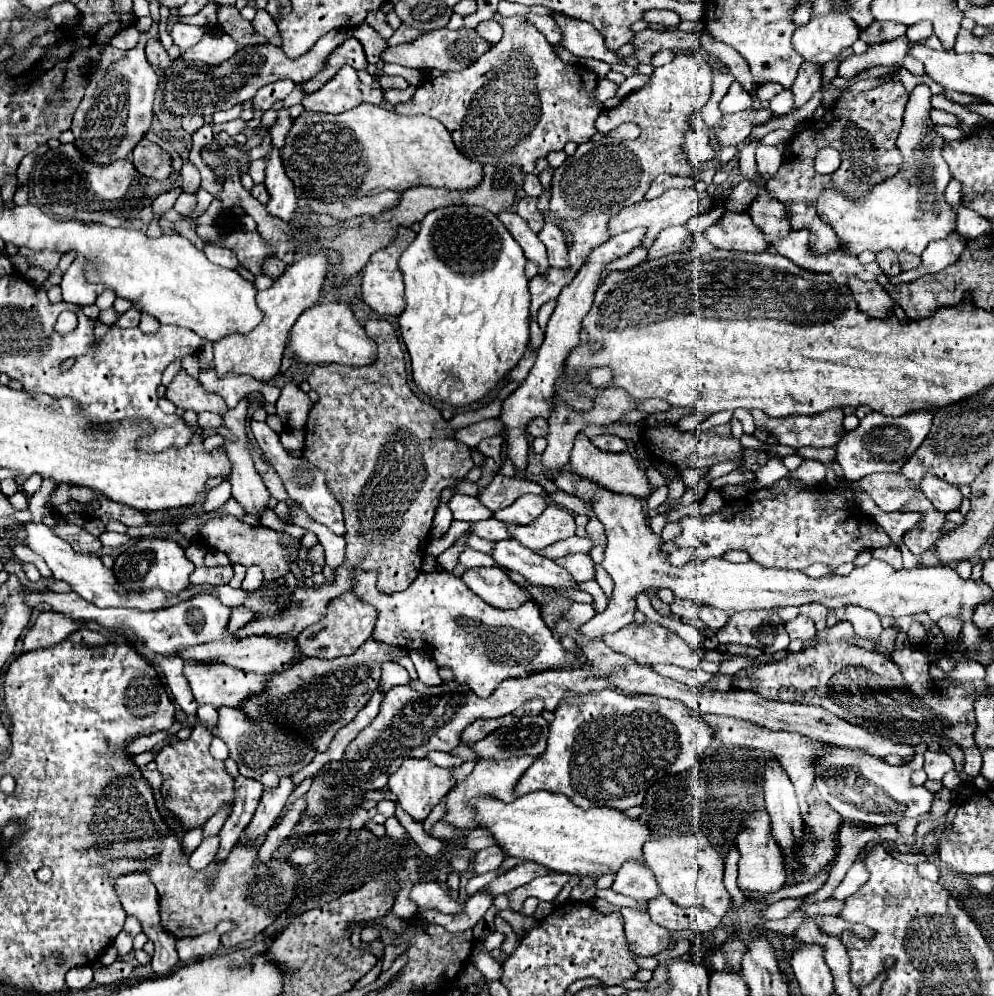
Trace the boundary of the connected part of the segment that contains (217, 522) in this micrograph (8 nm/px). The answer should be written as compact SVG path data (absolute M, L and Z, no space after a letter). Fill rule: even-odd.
M212 478L204 492L198 494L196 502L192 506L186 506L186 508L170 508L166 510L164 514L164 524L182 524L186 520L200 520L200 530L198 534L202 536L204 544L208 544L210 548L214 550L220 550L224 554L228 554L228 558L232 562L238 562L242 566L252 566L252 564L258 564L262 570L264 570L264 580L278 580L286 574L286 570L290 570L288 562L296 562L298 558L298 548L294 550L284 550L282 544L280 544L280 536L266 528L266 526L248 526L244 524L242 520L238 520L236 516L230 516L230 514L216 514L212 516L212 512L206 512L204 510L204 502L206 502L206 496L212 488L216 488L218 484L222 484L224 478Z

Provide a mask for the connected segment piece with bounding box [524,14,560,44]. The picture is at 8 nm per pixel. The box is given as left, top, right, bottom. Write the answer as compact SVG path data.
M524 14L526 22L534 22L538 30L548 38L550 44L560 44L560 30L552 16L536 16L536 14Z

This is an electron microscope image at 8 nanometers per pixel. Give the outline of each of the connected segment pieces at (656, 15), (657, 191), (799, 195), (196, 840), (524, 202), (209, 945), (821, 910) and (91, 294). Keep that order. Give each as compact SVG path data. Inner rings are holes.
M648 10L644 14L644 20L649 24L663 24L667 27L676 27L681 22L680 17L669 10Z
M662 174L658 178L654 178L654 182L650 184L648 192L646 192L646 200L654 200L658 198L664 190L668 188L684 188L684 186L694 186L692 178L682 178L682 176L670 176L670 174Z
M886 82L876 90L868 92L848 92L836 100L832 108L826 110L826 114L820 120L808 120L804 122L802 130L794 134L790 144L786 146L786 158L780 164L778 172L768 180L766 190L772 198L782 202L786 208L786 214L790 218L792 230L806 228L810 232L810 246L816 254L832 252L840 248L840 242L836 240L834 230L826 226L820 218L816 208L810 208L814 204L814 198L820 198L820 192L824 188L836 188L844 196L860 200L866 196L872 184L882 182L890 176L894 176L900 168L900 152L896 150L896 138L902 126L902 114L908 102L908 92L902 82ZM824 146L832 146L840 150L842 164L832 174L816 174L814 170L814 158L816 152Z
M194 828L194 830L190 830L190 832L186 832L184 834L184 838L182 838L182 846L184 846L184 852L194 852L196 848L198 848L198 844L202 842L202 828Z
M526 196L526 198L522 198L522 200L518 200L518 204L516 204L516 212L528 222L528 226L532 228L532 232L540 232L542 230L542 226L544 226L544 218L542 218L542 212L538 210L538 200L540 198L530 198L530 196Z
M222 921L212 932L206 932L206 934L196 936L196 938L180 938L176 942L180 962L190 964L190 962L214 956L218 952L218 948L220 948L221 936L232 929L234 929L234 923Z
M828 898L824 902L818 902L818 904L808 904L808 906L802 906L804 912L808 912L810 916L816 916L816 914L838 914L842 910L844 902L842 900L834 900L834 898Z
M82 262L70 264L70 268L66 270L66 274L60 282L60 288L62 288L62 300L78 304L78 306L94 304L98 294L104 290L104 286L100 286L100 284L86 282L86 278L82 274Z

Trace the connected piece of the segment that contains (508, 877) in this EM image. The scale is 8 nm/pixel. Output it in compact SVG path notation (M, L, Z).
M522 862L514 868L510 868L508 872L504 872L502 876L496 876L488 886L486 890L496 898L500 894L506 894L506 892L512 892L524 884L528 884L530 880L538 878L538 876L544 876L548 874L548 870L544 866L538 866L534 862Z

